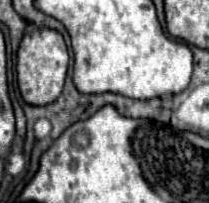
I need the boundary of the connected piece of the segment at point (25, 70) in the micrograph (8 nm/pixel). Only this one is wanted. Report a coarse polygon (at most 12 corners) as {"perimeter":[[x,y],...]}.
{"perimeter":[[54,29],[24,35],[18,87],[48,105],[64,87],[70,55]]}

